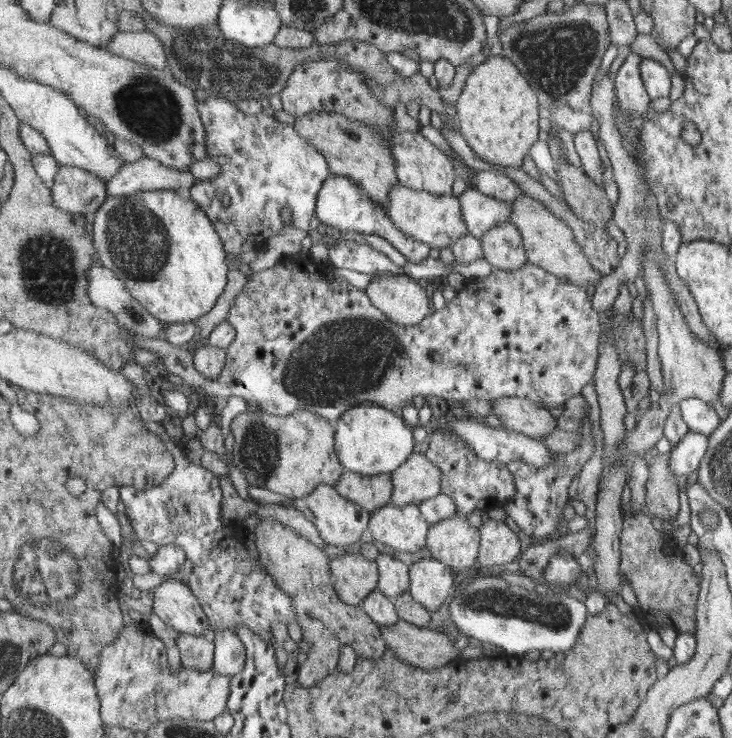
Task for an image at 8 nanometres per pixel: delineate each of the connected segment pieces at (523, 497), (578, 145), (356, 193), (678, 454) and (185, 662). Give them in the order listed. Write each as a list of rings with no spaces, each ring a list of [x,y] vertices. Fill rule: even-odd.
[[[587,412],[583,426],[579,428],[579,435],[581,435],[579,448],[573,452],[556,455],[555,464],[551,464],[551,466],[534,468],[531,464],[522,461],[513,461],[508,464],[509,470],[512,470],[513,476],[516,478],[517,496],[507,502],[503,509],[521,528],[521,532],[530,536],[535,542],[554,540],[565,530],[566,521],[563,518],[563,508],[569,500],[572,500],[569,497],[571,480],[577,478],[579,472],[583,470],[583,466],[587,464],[587,460],[591,458],[591,454],[595,452],[595,440],[591,434],[589,412]]]
[[[583,130],[578,134],[574,134],[573,142],[585,174],[592,178],[601,188],[604,188],[604,171],[601,170],[601,156],[599,156],[599,148],[597,148],[597,140],[595,140],[593,132]]]
[[[338,175],[324,182],[318,200],[317,217],[327,227],[339,229],[340,231],[353,231],[365,235],[376,235],[390,243],[405,258],[413,262],[421,262],[429,257],[432,246],[425,242],[409,238],[394,224],[386,206],[372,199],[369,193],[362,189],[352,178]]]
[[[688,431],[679,442],[675,443],[667,457],[667,468],[676,478],[683,480],[701,462],[701,457],[708,448],[709,438],[703,434]]]
[[[209,633],[204,635],[180,634],[175,643],[181,655],[181,666],[207,672],[213,668],[215,646]]]

